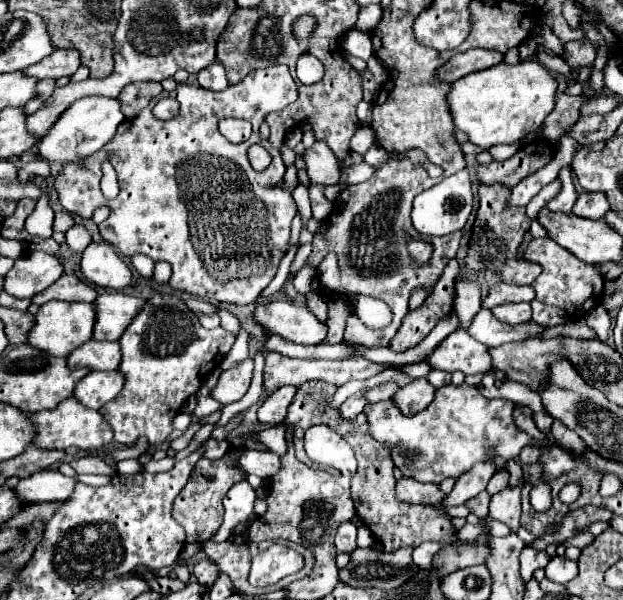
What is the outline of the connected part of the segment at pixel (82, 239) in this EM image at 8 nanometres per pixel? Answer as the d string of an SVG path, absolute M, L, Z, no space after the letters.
M75 224L75 226L65 234L65 244L67 244L73 252L83 252L83 250L91 244L91 234L87 232L85 226Z

